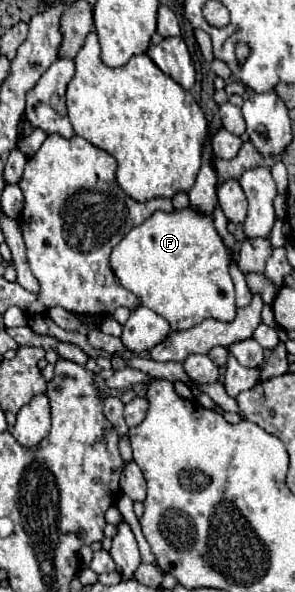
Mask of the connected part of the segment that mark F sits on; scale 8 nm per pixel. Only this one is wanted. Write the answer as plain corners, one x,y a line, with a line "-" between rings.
186,207
172,213
156,211
142,225
136,225
112,249
110,267
120,283
140,299
140,305
164,317
172,331
184,331
204,319
234,319
234,283
228,273
232,259
234,253
218,235
214,219

